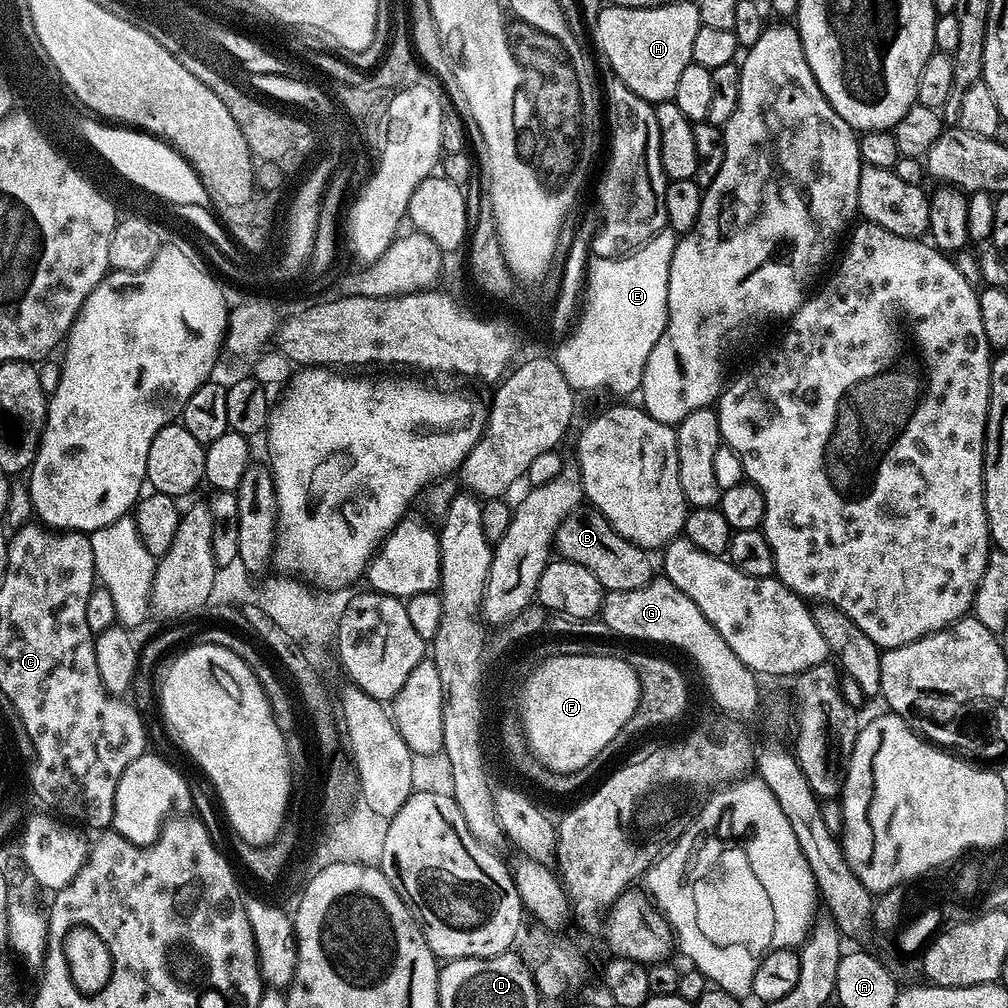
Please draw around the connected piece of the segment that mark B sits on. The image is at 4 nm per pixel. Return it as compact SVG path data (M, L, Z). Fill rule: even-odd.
M591 506L581 507L561 522L555 532L554 548L563 559L586 566L586 570L598 578L601 588L608 592L638 590L654 579L652 560L648 557L651 555L622 538L622 534L610 526L608 519Z

